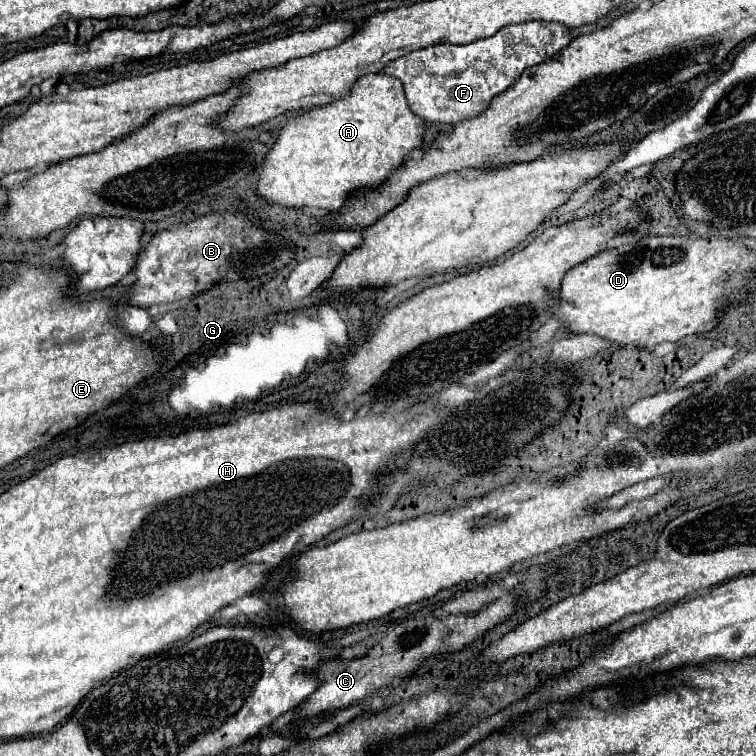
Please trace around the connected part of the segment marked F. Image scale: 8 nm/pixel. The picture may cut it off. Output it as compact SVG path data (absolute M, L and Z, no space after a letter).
M528 21L506 25L496 35L466 45L430 45L412 51L386 65L384 73L404 83L410 109L428 123L456 125L464 119L482 115L490 101L506 91L522 75L526 67L540 65L548 57L562 51L572 41L568 27L548 21Z

